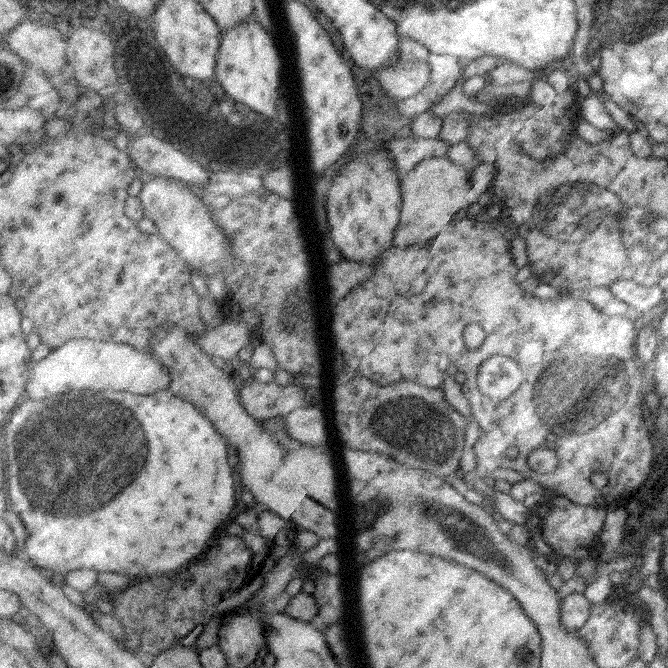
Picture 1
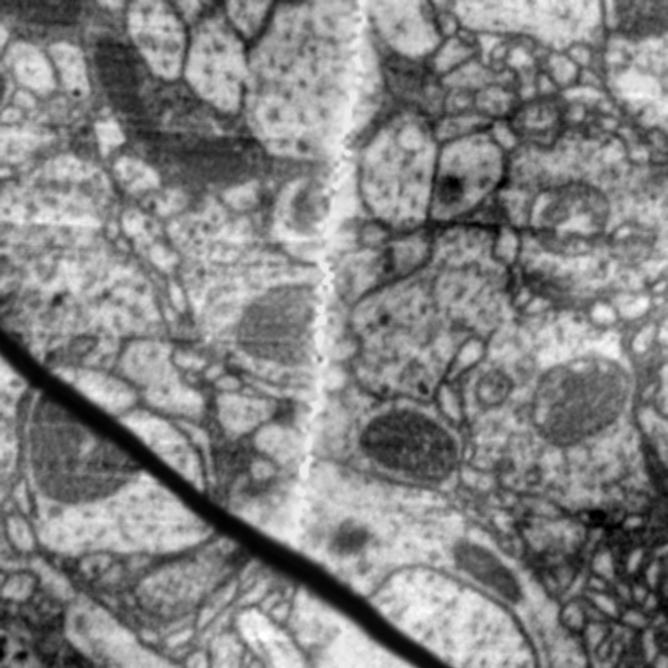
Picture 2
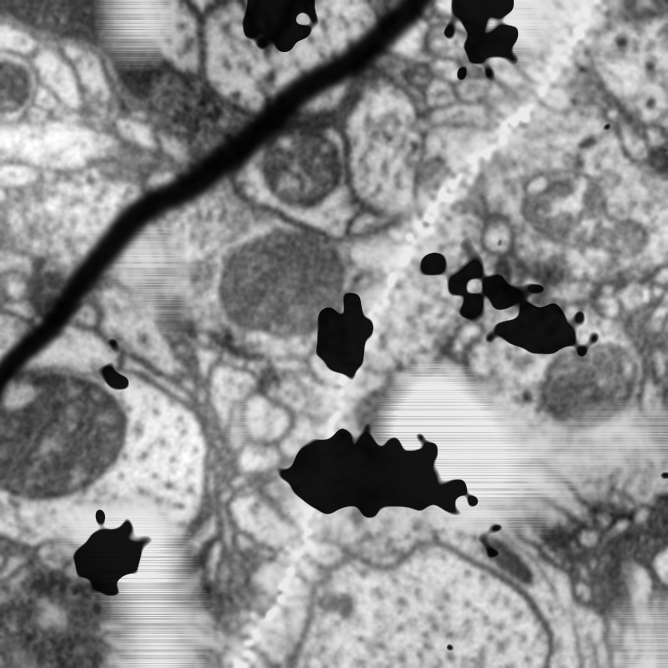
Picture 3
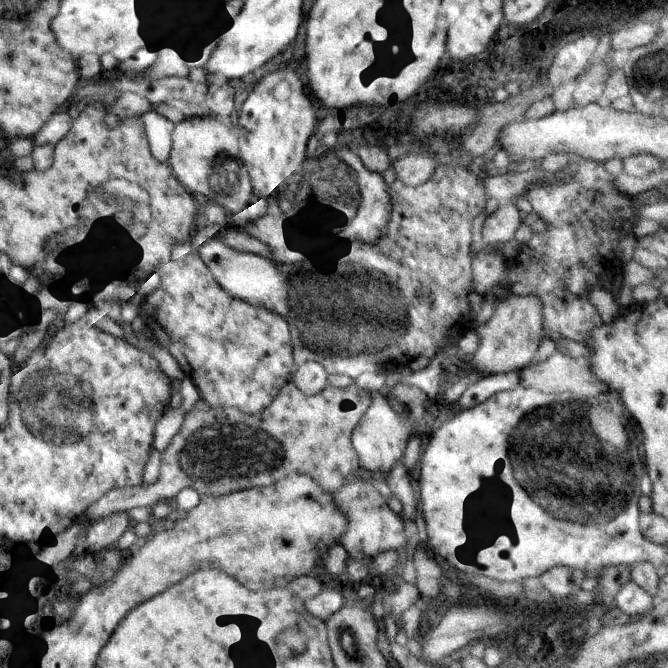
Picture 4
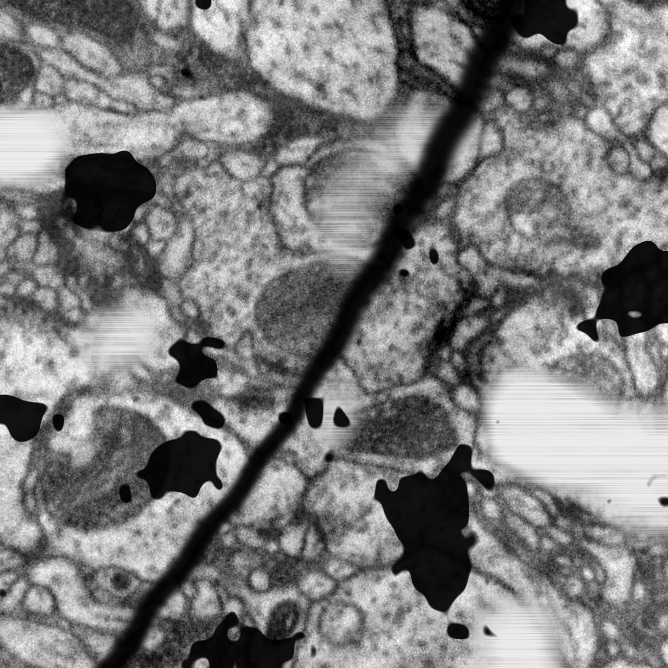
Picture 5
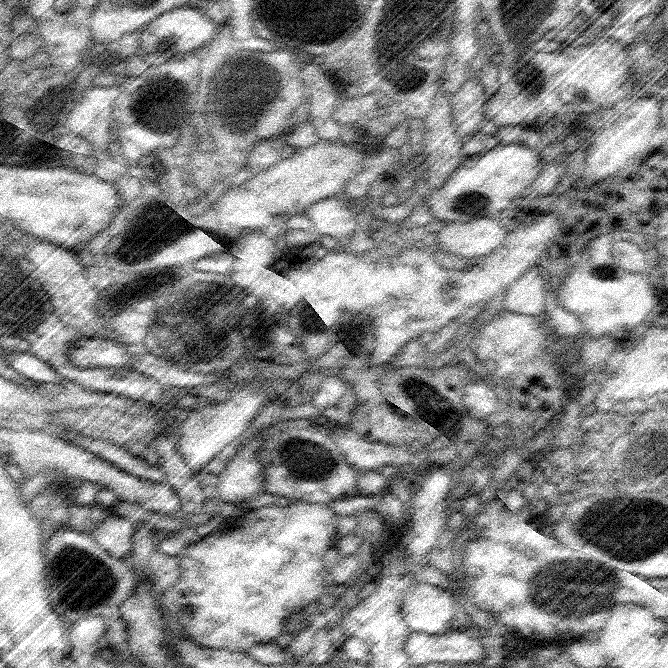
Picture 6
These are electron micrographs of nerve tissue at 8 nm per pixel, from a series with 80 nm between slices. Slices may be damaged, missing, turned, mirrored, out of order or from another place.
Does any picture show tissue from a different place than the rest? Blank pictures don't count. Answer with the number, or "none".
6

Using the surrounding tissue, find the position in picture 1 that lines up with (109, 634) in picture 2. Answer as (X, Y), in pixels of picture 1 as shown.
(101, 650)

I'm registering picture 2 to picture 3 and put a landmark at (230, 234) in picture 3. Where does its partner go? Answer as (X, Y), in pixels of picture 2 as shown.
(244, 281)

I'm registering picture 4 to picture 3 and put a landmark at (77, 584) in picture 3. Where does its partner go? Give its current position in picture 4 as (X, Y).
(546, 610)

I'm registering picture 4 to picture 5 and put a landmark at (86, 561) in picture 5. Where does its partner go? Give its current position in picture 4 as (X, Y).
(588, 557)

